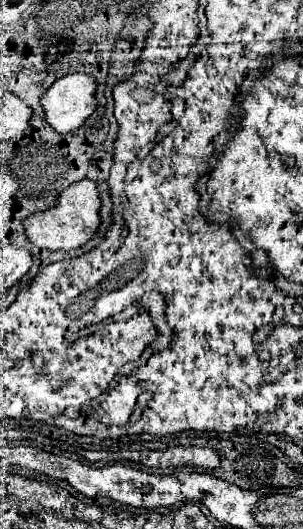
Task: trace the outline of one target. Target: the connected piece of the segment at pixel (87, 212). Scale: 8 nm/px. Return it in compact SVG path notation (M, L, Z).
M83 178L83 182L71 184L59 196L55 208L49 208L45 212L37 212L25 218L25 236L37 248L47 248L47 250L79 248L97 232L97 226L101 222L99 208L101 208L101 200L99 200L95 182L91 178Z

